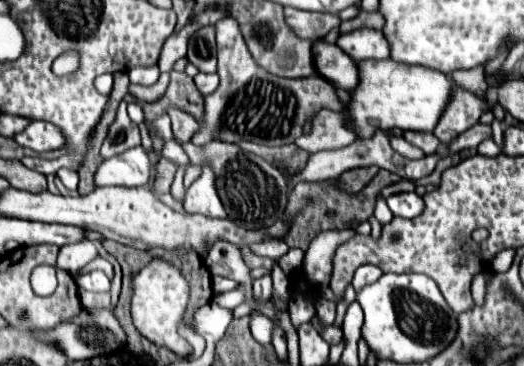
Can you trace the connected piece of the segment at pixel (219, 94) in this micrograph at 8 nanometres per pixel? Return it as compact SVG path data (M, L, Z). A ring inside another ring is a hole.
M221 20L221 24L215 24L215 30L219 58L217 74L221 76L221 86L203 98L205 110L199 120L199 132L193 134L193 144L205 146L213 140L249 140L263 146L287 146L303 134L301 128L309 116L321 108L343 108L337 102L333 84L323 80L319 74L309 76L307 80L287 80L259 70L247 50L237 20Z

